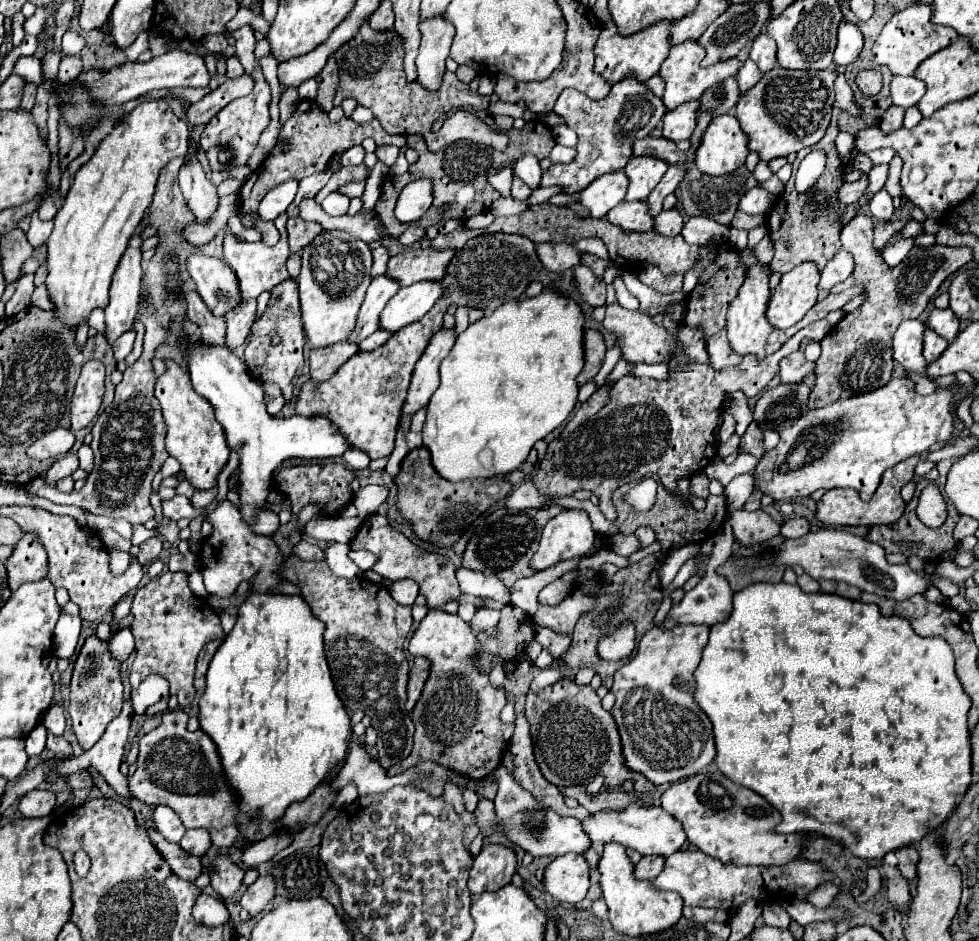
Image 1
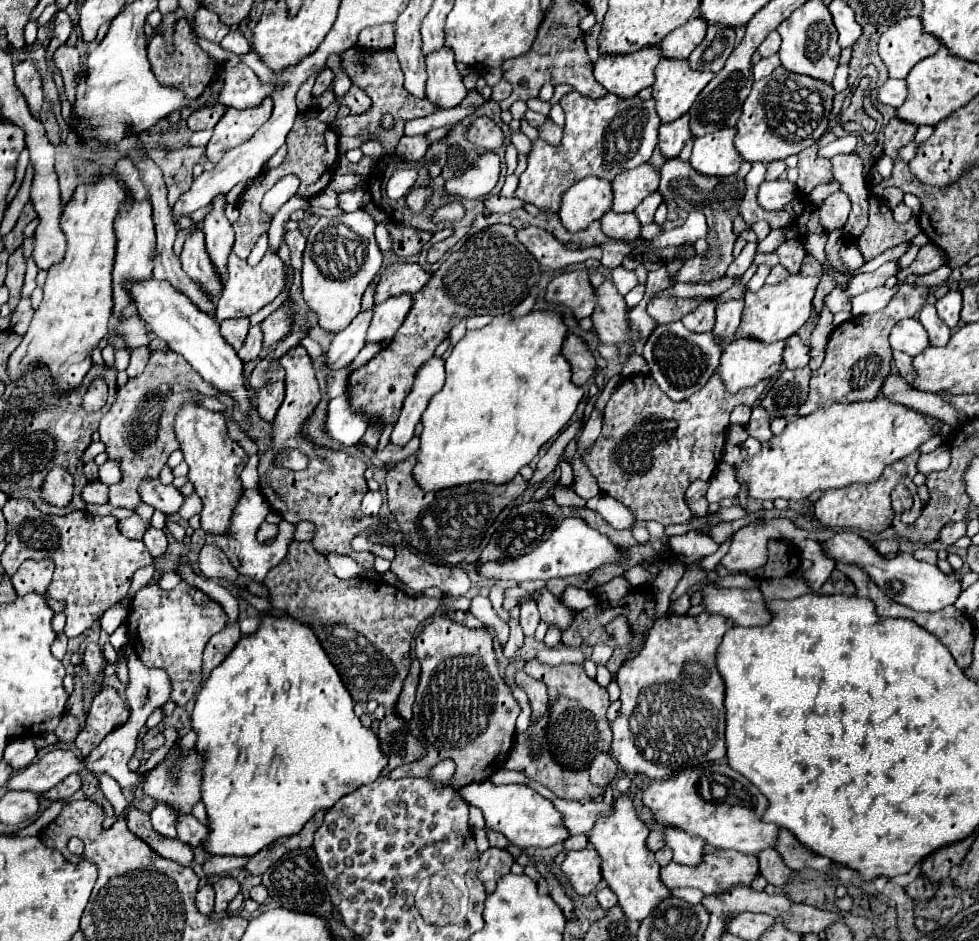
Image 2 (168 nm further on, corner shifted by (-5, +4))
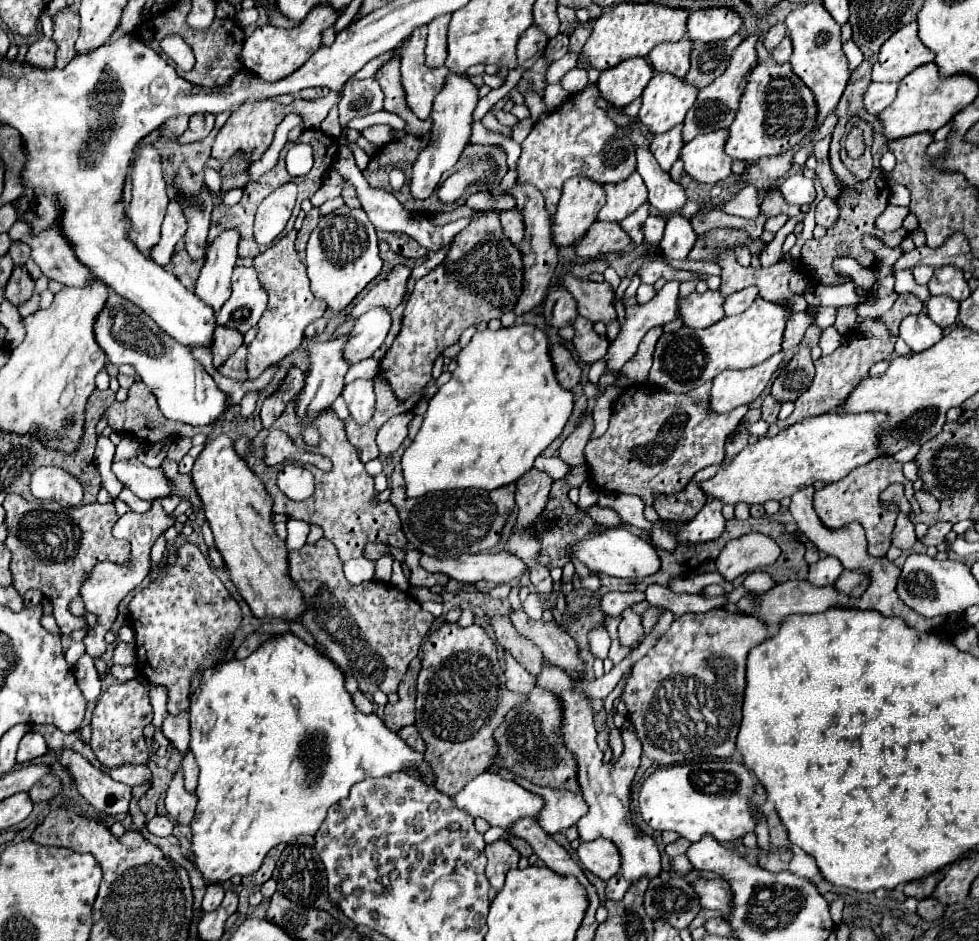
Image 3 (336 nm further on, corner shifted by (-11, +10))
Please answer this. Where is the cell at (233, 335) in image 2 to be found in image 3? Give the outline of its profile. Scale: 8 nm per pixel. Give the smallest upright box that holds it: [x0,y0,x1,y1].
[211,328,243,368]

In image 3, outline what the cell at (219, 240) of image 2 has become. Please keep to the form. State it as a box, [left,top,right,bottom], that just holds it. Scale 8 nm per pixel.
[195,230,239,312]

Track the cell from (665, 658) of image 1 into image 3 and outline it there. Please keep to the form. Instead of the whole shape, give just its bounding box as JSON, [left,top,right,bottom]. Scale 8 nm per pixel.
[623,608,769,766]

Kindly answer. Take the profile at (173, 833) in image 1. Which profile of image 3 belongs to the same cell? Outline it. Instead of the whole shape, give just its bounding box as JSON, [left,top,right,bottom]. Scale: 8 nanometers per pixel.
[147,816,173,836]

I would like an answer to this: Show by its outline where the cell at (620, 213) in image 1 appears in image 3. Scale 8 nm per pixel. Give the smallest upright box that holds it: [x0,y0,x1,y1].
[575,222,631,258]

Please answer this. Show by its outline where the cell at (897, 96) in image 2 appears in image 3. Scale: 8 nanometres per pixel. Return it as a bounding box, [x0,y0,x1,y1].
[863,82,897,114]

